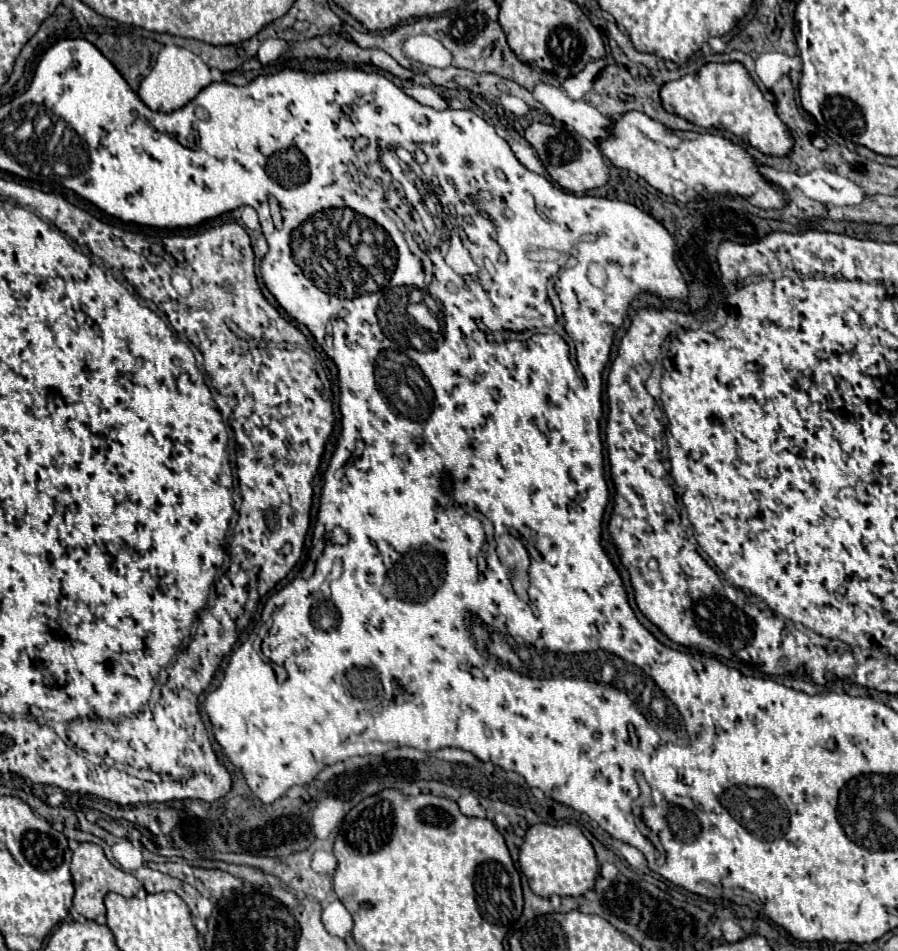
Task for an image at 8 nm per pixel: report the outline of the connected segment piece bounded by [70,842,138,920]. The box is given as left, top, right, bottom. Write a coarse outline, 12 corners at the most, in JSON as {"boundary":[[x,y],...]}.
{"boundary":[[90,842],[72,852],[73,908],[88,920],[106,912],[108,892],[132,898],[134,874]]}

